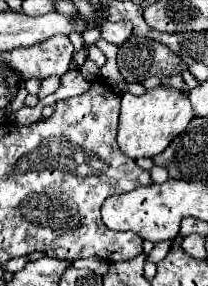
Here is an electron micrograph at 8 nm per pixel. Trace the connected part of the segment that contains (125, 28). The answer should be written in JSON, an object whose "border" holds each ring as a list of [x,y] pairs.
{"border":[[[105,22],[101,24],[101,34],[107,42],[121,46],[131,36],[131,24],[129,22]]]}

